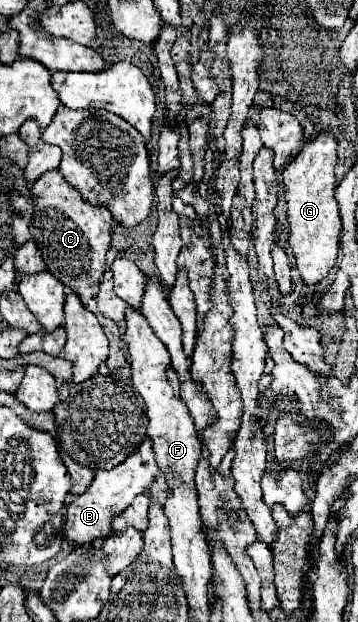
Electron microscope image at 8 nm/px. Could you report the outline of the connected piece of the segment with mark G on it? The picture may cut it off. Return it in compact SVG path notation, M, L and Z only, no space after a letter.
M321 131L313 141L305 143L295 159L283 171L285 199L287 199L287 217L291 225L289 245L297 259L297 267L307 285L323 281L335 265L339 233L341 233L341 217L339 207L335 203L335 169L337 163L337 141L333 133Z

